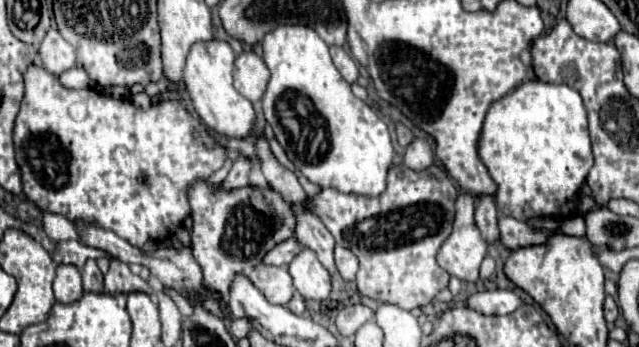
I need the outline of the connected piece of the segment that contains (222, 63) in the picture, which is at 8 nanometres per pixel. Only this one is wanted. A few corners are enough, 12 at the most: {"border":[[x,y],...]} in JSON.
{"border":[[233,48],[189,50],[183,80],[205,126],[227,138],[255,130],[233,88]]}

